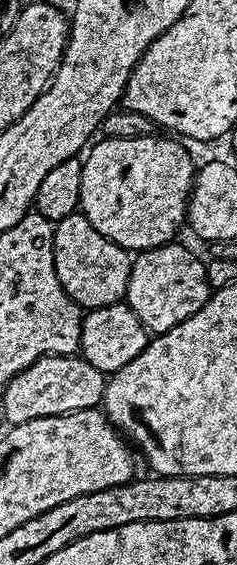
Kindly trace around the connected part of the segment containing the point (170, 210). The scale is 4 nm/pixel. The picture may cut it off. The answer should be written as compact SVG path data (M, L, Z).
M155 135L116 139L103 136L102 141L95 140L89 146L82 161L80 211L88 219L88 223L92 223L96 231L100 231L100 235L112 239L112 243L127 251L155 249L171 244L177 238L174 236L177 235L178 228L181 225L183 228L186 221L186 207L190 204L190 189L194 185L196 164L190 158L189 151L182 146L185 144L181 140L170 135L162 136L166 137Z

